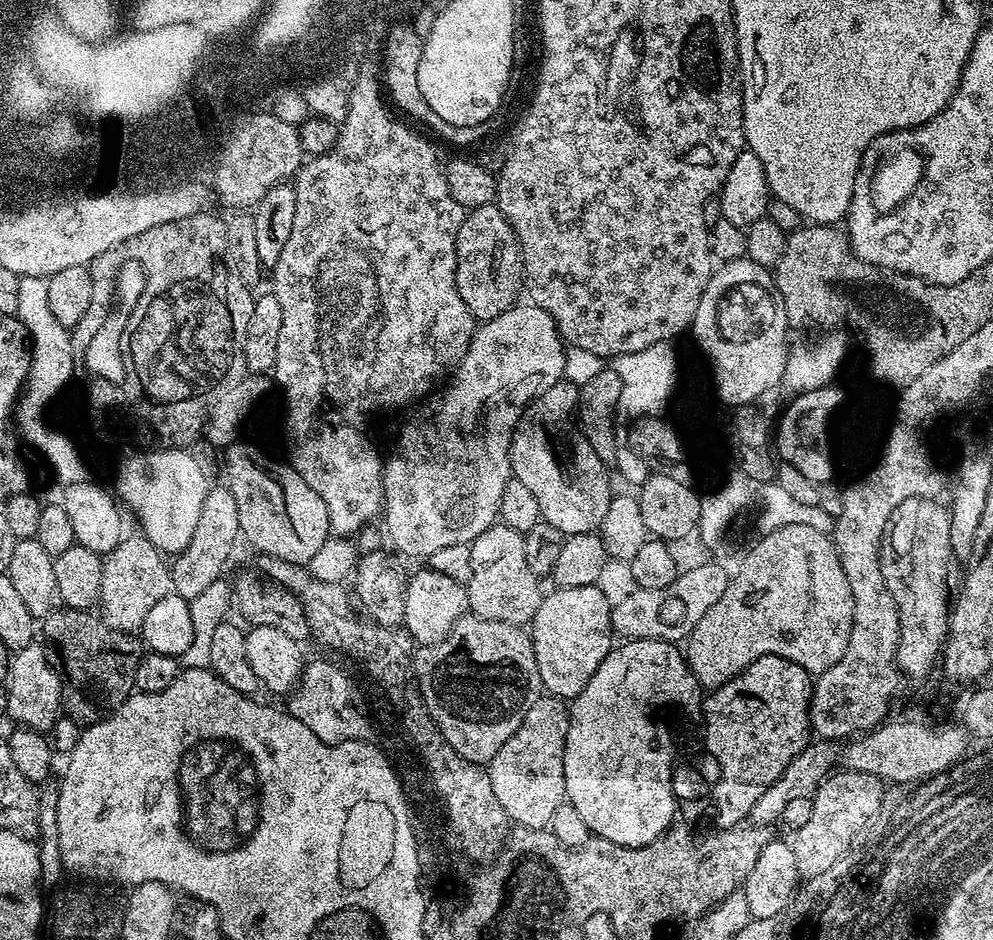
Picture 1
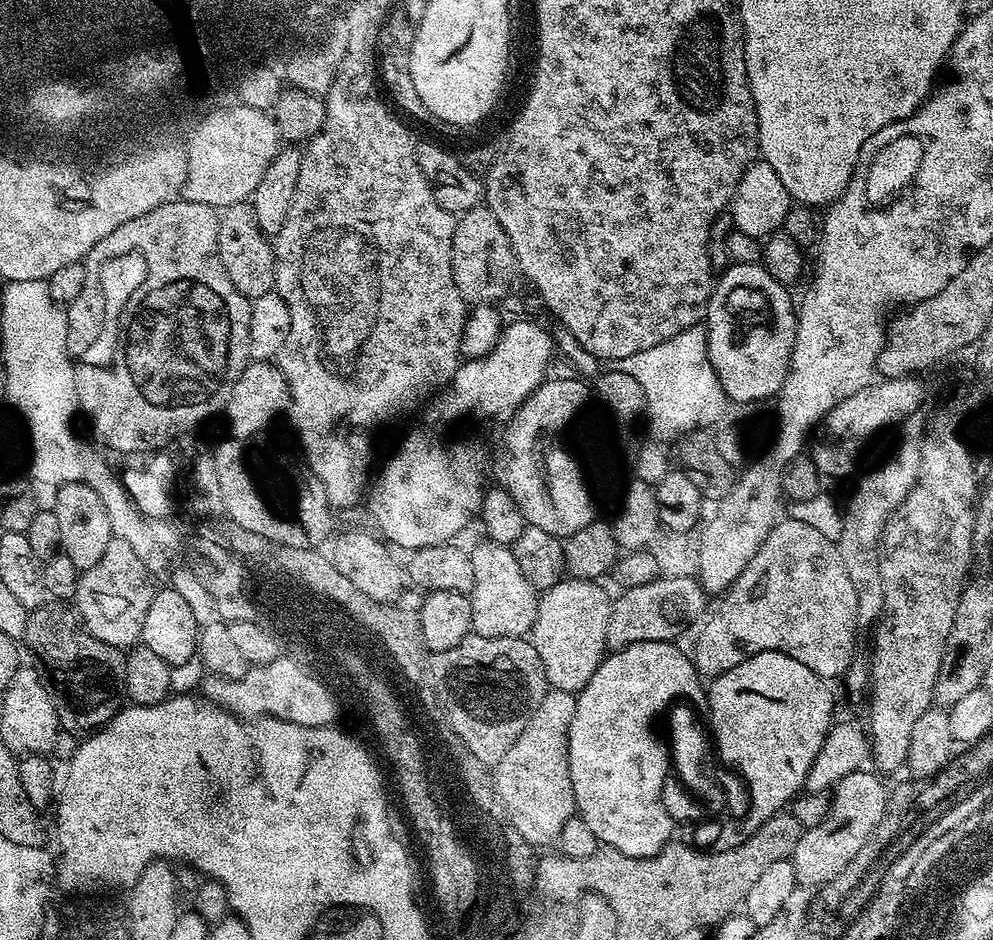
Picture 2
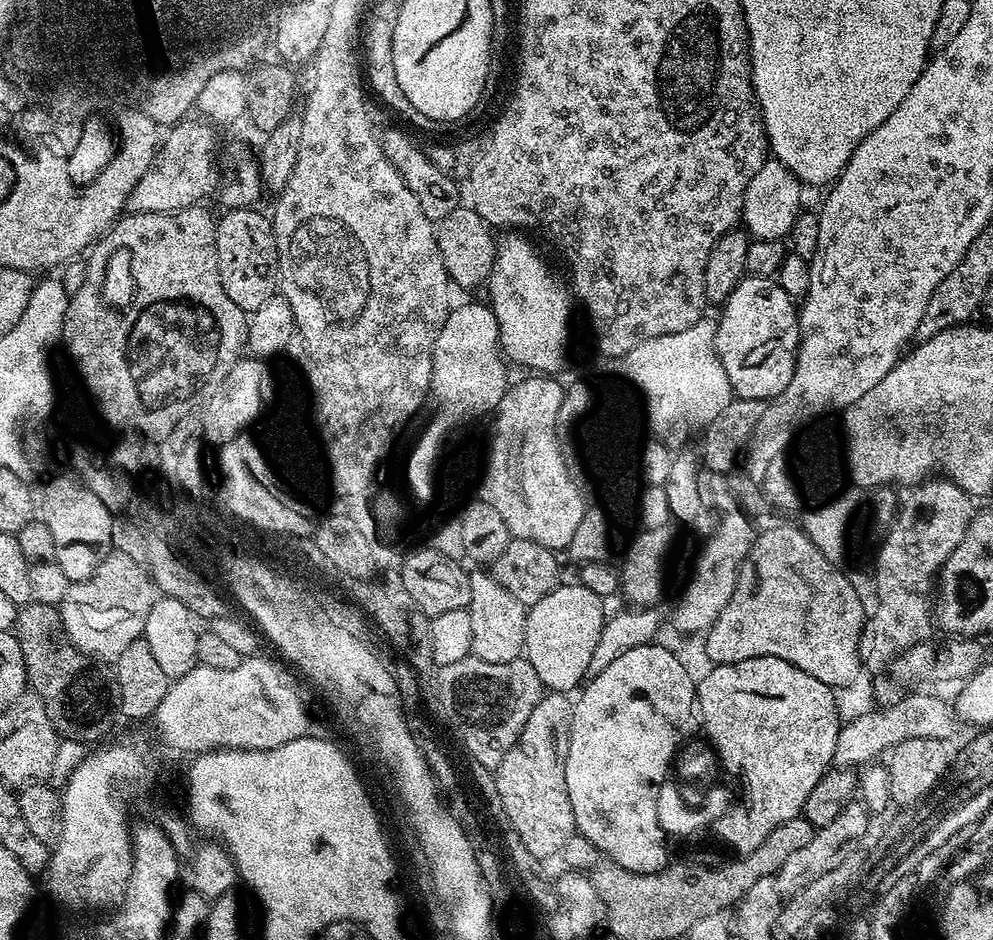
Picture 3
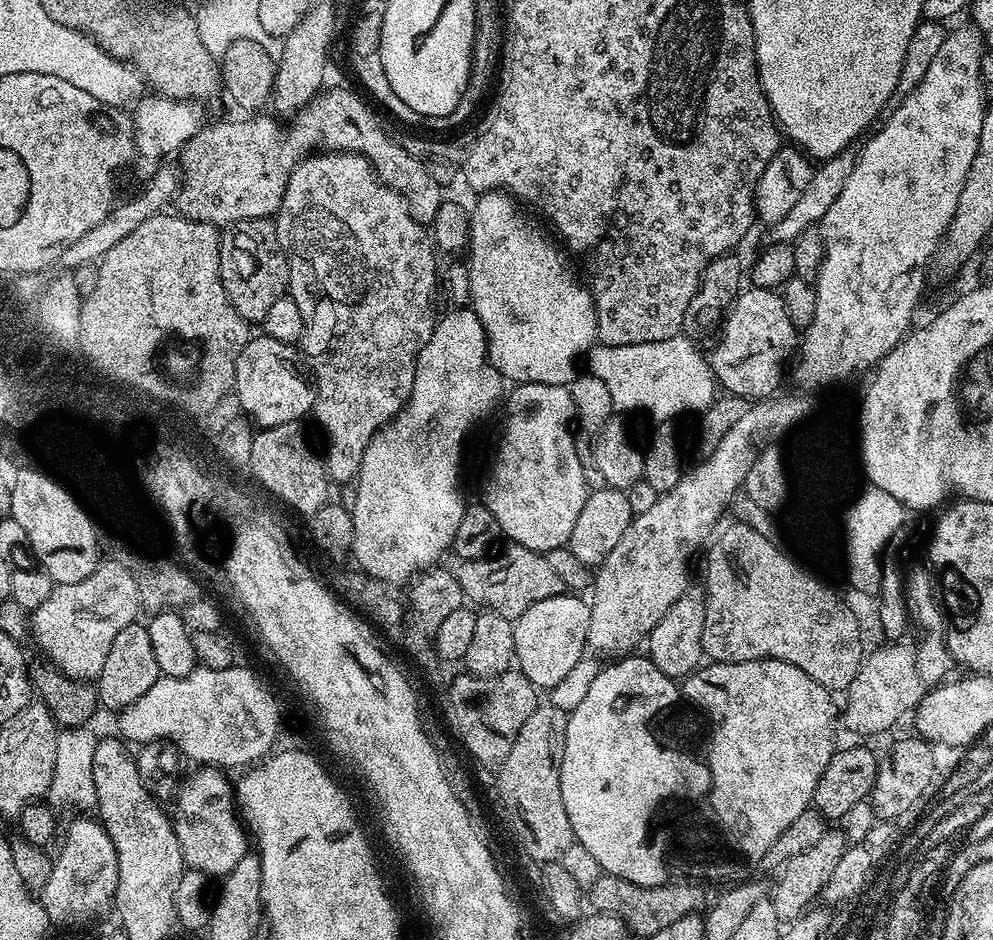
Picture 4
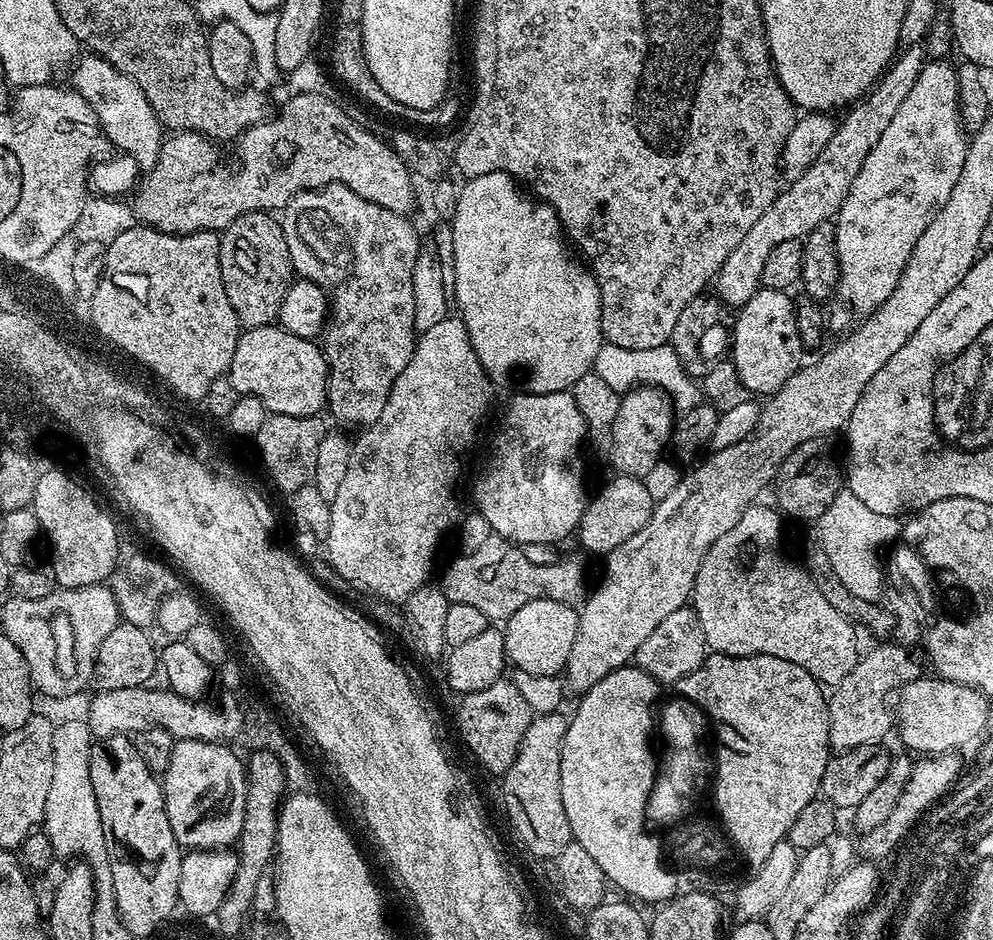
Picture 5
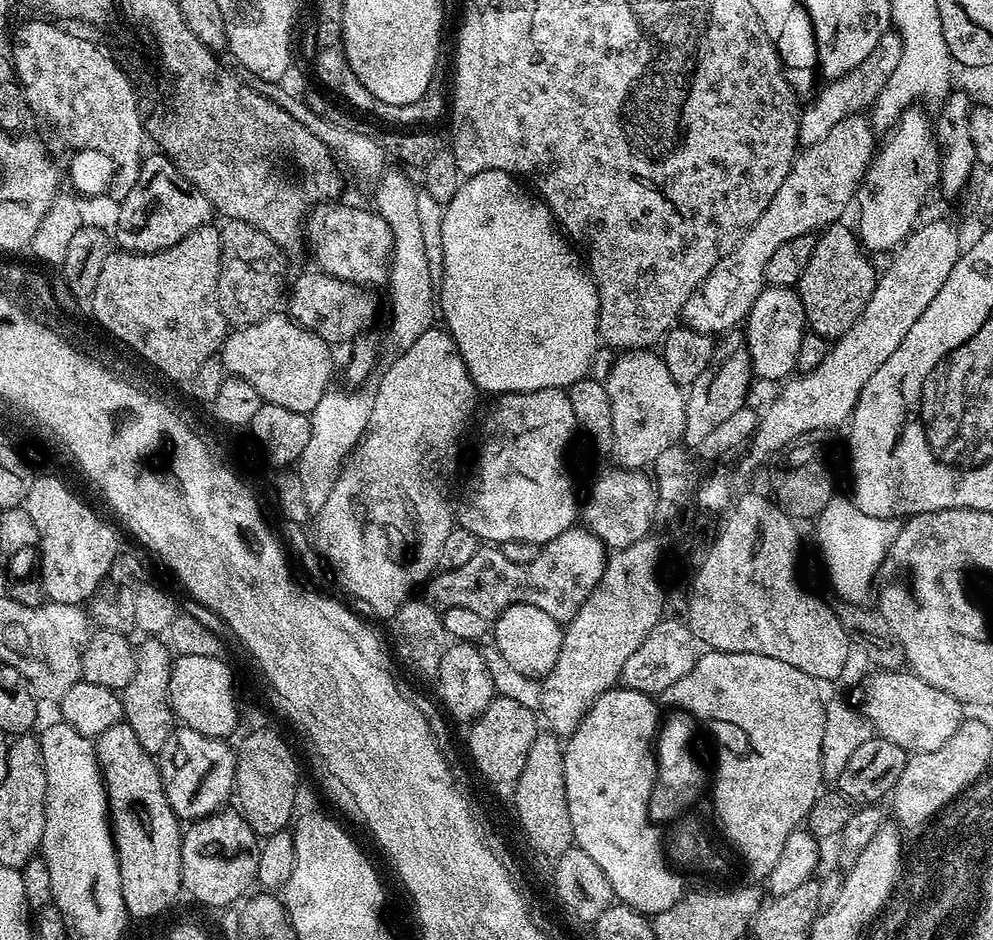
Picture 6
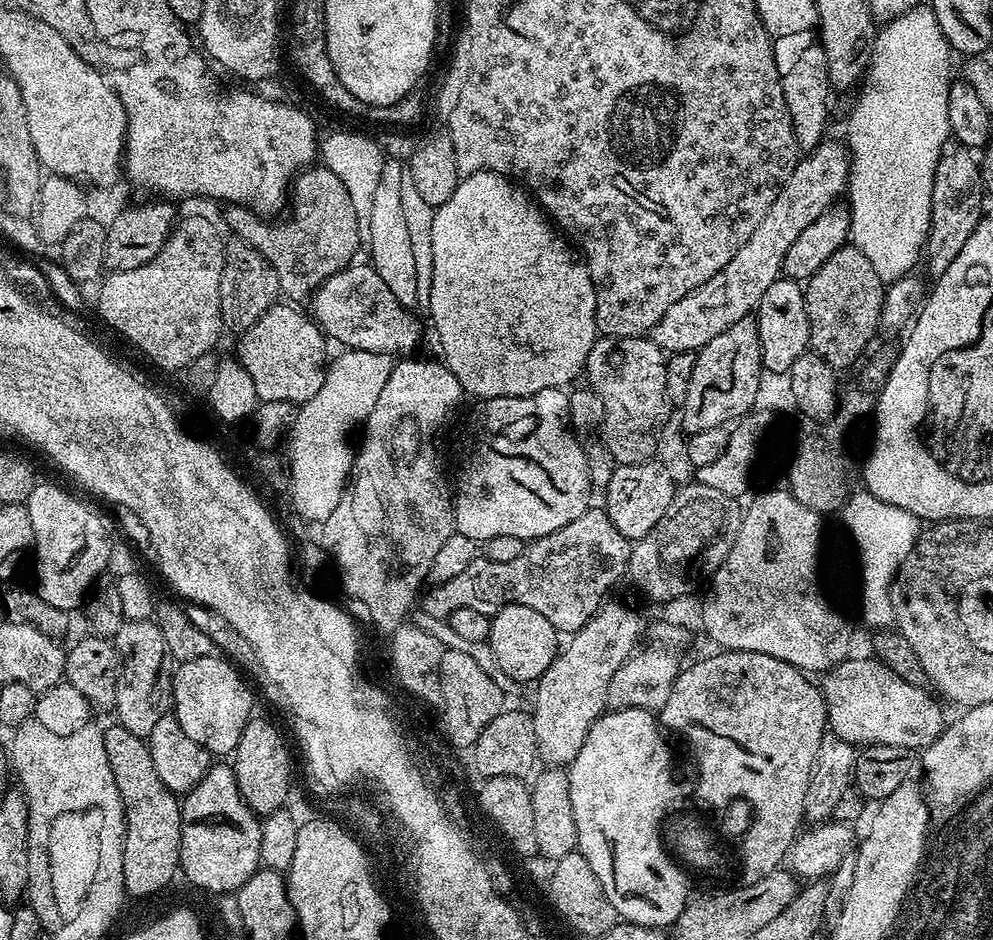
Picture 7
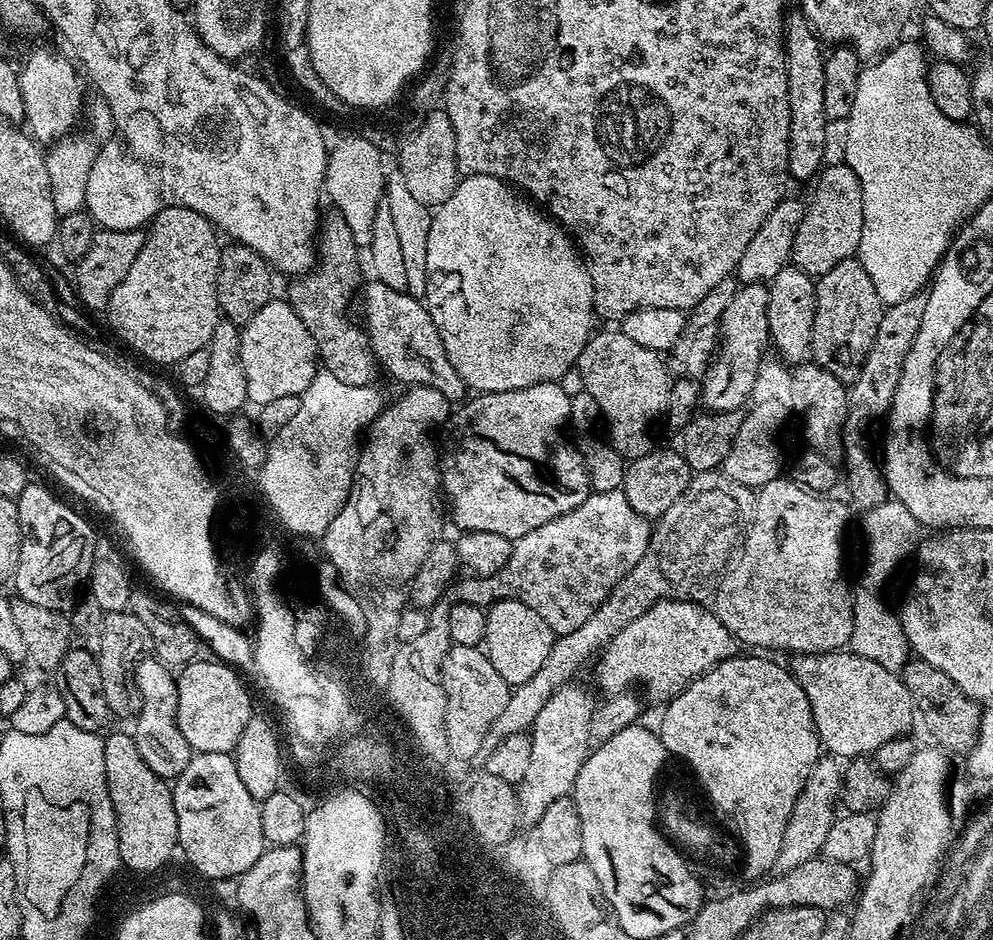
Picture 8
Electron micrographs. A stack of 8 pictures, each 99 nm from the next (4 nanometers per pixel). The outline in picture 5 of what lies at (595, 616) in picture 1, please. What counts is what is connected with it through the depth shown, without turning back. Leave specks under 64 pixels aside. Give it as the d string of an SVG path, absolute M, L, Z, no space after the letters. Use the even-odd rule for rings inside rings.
M553 600L526 602L522 610L514 610L512 617L503 621L504 655L512 668L526 670L526 674L554 676L563 673L578 634L579 621L580 613L571 604Z

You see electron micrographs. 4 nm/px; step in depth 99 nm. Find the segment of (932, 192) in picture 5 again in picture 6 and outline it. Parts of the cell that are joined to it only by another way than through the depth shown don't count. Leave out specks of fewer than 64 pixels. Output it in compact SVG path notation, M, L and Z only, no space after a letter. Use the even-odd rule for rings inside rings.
M911 107L900 115L895 126L887 133L888 141L879 145L878 151L873 155L871 164L868 165L868 173L864 176L864 182L858 189L858 208L860 204L860 228L858 227L859 242L869 253L888 252L900 247L909 236L912 235L921 219L920 207L928 196L931 188L937 187L940 178L941 149L938 147L938 139L934 131L931 119L927 120L917 107Z

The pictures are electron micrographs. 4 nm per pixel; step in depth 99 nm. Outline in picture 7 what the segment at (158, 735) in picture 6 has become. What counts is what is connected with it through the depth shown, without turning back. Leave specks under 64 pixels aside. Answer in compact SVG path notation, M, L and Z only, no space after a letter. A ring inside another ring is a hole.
M130 620L125 621L123 626L117 630L112 641L121 657L121 672L115 684L115 706L113 708L115 719L132 734L146 738L153 732L158 718L164 714L158 690L158 676L162 662L168 656L165 639L155 621Z

